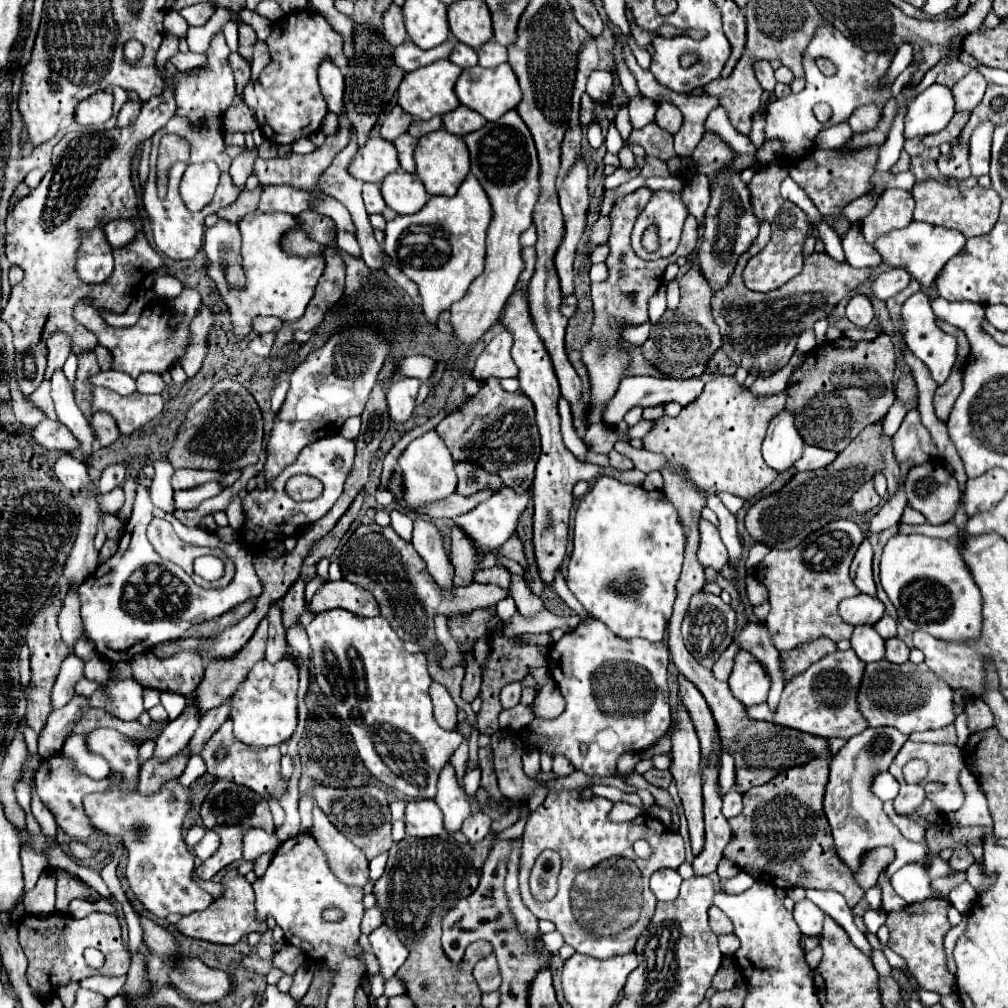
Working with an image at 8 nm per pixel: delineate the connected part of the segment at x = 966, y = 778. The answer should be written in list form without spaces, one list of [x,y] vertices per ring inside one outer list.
[[[967,768],[961,772],[961,786],[965,790],[965,802],[959,810],[945,814],[945,822],[949,826],[987,826],[987,828],[993,828],[993,820],[985,812],[985,796],[979,794],[979,784]]]

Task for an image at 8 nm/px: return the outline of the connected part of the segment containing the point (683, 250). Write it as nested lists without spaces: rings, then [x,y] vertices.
[[[643,186],[643,188],[635,190],[633,194],[619,198],[609,212],[611,234],[609,234],[609,242],[607,242],[609,244],[609,256],[605,260],[609,276],[603,282],[591,282],[591,300],[593,300],[595,318],[591,324],[591,338],[581,350],[581,360],[587,368],[589,382],[591,382],[591,400],[589,400],[589,410],[587,410],[587,424],[601,424],[603,422],[603,410],[605,410],[607,402],[615,396],[615,390],[619,388],[621,378],[629,370],[631,356],[629,356],[627,348],[621,346],[621,330],[629,328],[629,326],[641,326],[643,322],[649,320],[649,316],[647,316],[649,298],[657,294],[667,264],[675,262],[679,256],[689,256],[697,246],[697,220],[693,216],[689,216],[675,254],[661,258],[661,260],[655,260],[655,262],[645,262],[639,256],[635,256],[631,242],[629,242],[631,228],[633,228],[635,218],[641,214],[645,204],[649,202],[651,194],[653,194],[653,190]]]

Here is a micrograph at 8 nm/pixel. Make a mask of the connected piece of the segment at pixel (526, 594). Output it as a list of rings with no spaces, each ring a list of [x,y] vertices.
[[[513,576],[511,580],[511,596],[517,604],[519,614],[523,614],[525,618],[533,618],[537,616],[541,610],[545,610],[545,604],[527,588],[525,580],[521,576]]]

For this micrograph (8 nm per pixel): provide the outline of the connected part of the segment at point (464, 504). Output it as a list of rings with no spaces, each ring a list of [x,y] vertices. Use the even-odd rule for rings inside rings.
[[[481,490],[479,494],[475,494],[475,498],[467,498],[467,496],[461,496],[461,494],[451,494],[451,496],[447,496],[447,498],[439,500],[439,502],[433,502],[433,504],[425,506],[425,508],[419,510],[419,512],[427,514],[429,518],[457,518],[457,516],[461,516],[461,514],[471,512],[475,506],[479,506],[479,502],[485,502],[491,494],[493,494],[493,490]]]

